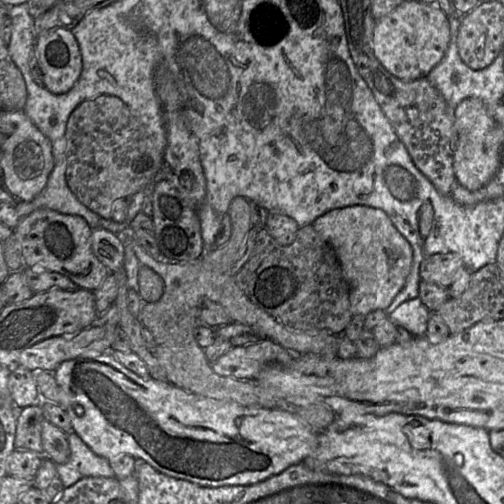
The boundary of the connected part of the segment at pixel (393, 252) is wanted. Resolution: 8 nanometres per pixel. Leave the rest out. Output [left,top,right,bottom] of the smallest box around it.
[312,205,413,316]

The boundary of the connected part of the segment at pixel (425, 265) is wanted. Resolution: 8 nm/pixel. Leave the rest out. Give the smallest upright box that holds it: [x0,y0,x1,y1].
[419,253,464,288]

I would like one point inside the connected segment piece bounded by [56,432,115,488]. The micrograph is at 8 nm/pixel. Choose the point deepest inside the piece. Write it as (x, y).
(83, 462)

